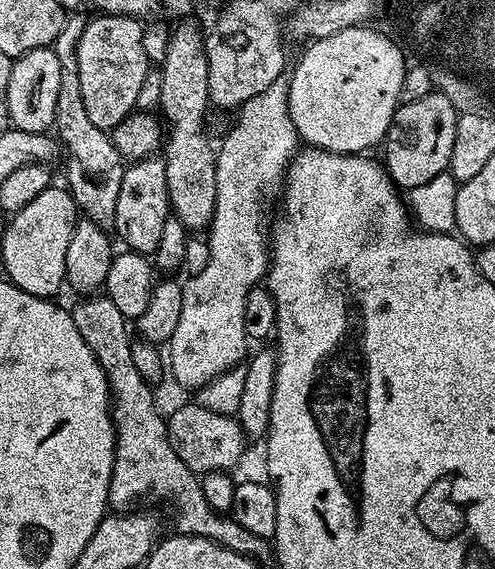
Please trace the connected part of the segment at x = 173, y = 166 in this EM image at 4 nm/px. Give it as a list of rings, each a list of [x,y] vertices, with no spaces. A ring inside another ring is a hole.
[[[193,20],[172,25],[167,54],[159,65],[163,78],[160,115],[165,115],[167,139],[163,159],[167,174],[167,194],[172,215],[190,233],[204,233],[215,214],[215,170],[217,158],[214,145],[209,145],[205,132],[205,108],[210,107],[207,82],[207,54],[203,28]],[[162,112],[162,113],[161,113]],[[169,123],[169,128],[168,124]]]

